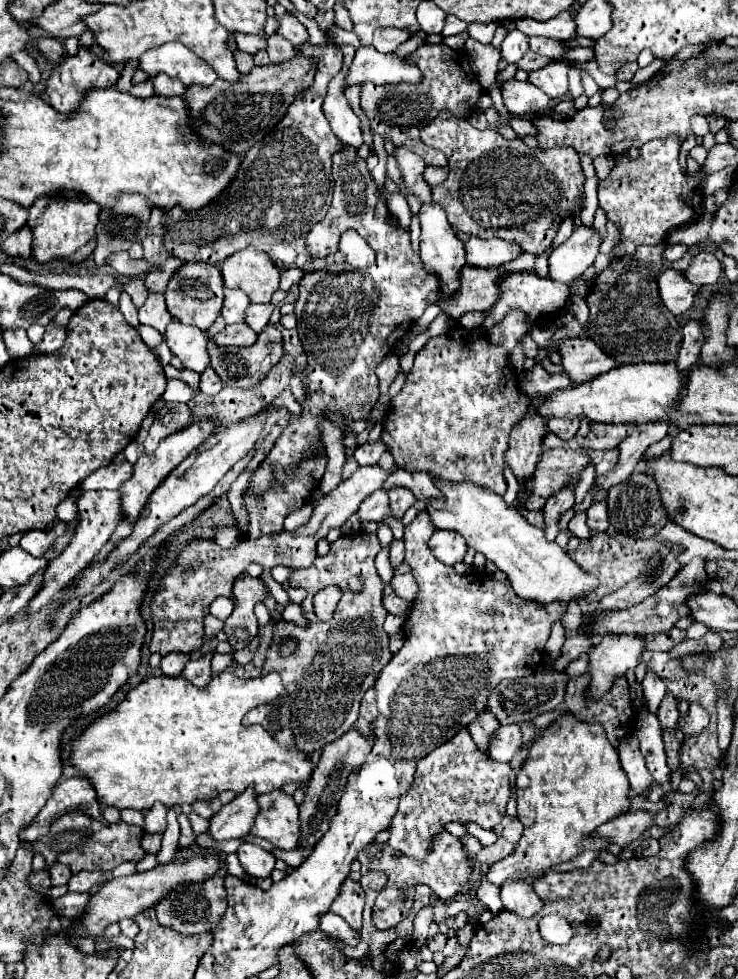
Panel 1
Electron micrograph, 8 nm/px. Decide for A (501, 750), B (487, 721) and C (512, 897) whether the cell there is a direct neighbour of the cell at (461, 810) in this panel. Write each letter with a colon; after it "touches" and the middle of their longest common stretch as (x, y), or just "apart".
A: touches (495, 760)
B: touches (475, 741)
C: apart

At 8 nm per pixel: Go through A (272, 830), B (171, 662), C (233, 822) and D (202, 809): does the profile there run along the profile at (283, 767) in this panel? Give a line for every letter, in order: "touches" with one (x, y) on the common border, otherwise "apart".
A: touches (269, 791)
B: touches (169, 675)
C: touches (247, 788)
D: touches (204, 800)

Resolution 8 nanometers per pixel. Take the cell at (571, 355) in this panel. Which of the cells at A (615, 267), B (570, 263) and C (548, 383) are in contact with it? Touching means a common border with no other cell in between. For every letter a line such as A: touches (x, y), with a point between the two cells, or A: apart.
A: touches (603, 350)
B: apart
C: touches (570, 377)

